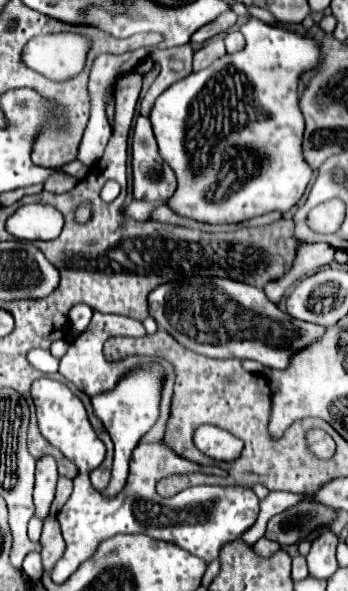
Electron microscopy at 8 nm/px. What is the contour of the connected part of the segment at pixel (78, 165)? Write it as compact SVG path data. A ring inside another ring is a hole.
M75 160L69 164L66 164L60 168L55 168L54 171L65 172L78 180L85 178L89 172L89 168L84 166L80 161Z

